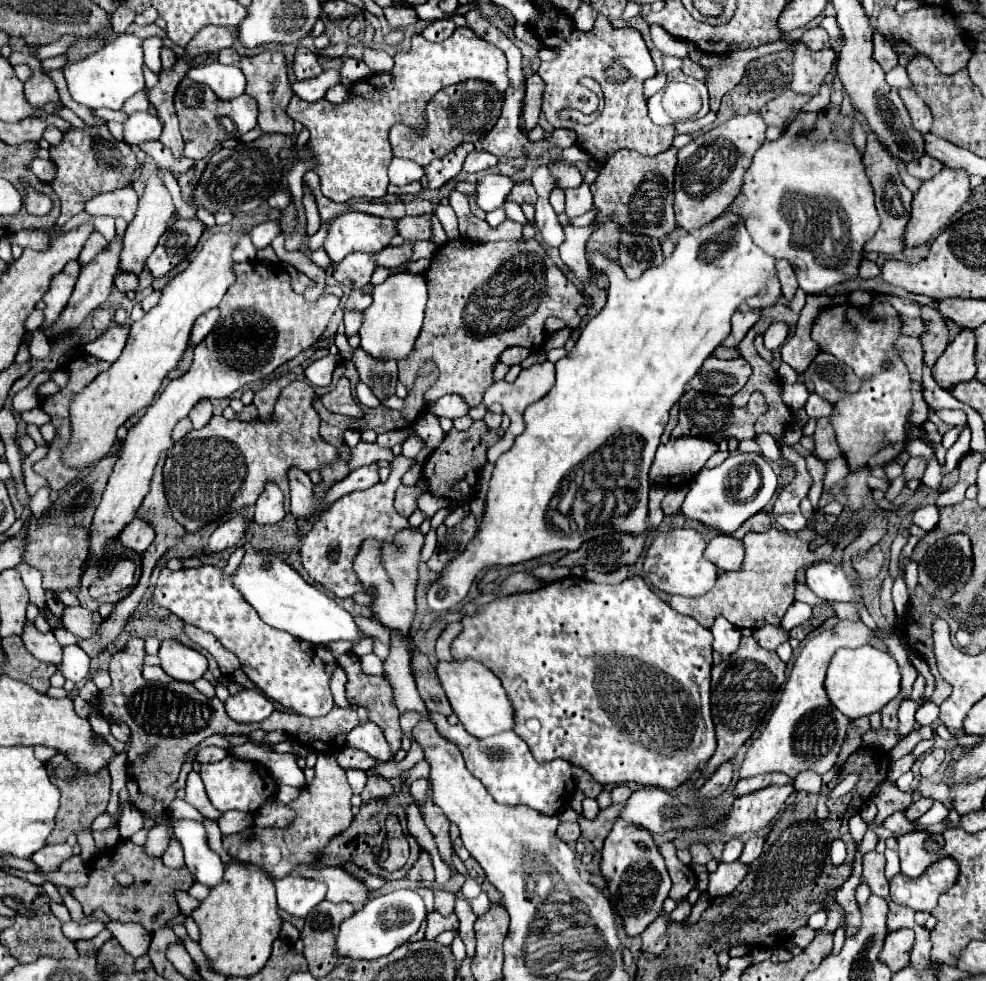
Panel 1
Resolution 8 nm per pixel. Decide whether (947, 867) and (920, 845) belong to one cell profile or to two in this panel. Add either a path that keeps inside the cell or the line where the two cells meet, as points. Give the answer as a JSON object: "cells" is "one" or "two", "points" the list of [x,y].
{"cells":"two","points":[[900,873],[912,879],[918,878],[942,855]]}

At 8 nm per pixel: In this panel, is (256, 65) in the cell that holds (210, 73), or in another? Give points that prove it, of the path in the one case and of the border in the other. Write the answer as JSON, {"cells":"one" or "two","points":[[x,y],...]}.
{"cells":"two","points":[[217,60],[221,61],[223,64],[226,65],[237,65],[243,71],[243,74],[246,78],[245,93]]}

